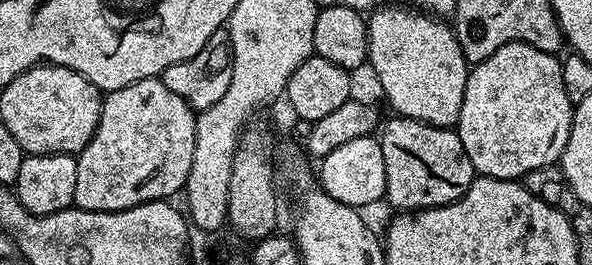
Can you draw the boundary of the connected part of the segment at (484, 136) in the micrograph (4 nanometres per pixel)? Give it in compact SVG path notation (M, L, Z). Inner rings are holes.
M515 40L498 46L490 58L469 71L462 110L454 128L460 133L462 146L479 175L519 181L530 174L530 170L546 168L559 161L566 138L570 138L573 107L574 101L566 94L566 85L562 82L560 60L551 52Z

